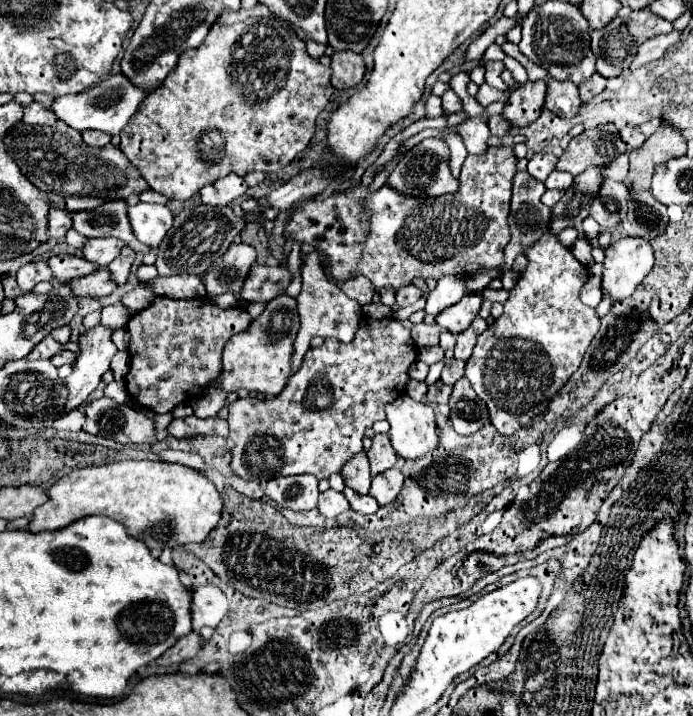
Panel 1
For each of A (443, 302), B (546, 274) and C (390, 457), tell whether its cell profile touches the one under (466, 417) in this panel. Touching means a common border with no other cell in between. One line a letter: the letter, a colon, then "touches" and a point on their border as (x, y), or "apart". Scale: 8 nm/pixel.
A: apart
B: touches (477, 394)
C: apart

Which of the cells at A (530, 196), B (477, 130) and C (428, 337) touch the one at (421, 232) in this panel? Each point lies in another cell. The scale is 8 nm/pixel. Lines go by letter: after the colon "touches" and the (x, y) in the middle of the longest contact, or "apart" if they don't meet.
A: touches (507, 221)
B: touches (479, 154)
C: apart

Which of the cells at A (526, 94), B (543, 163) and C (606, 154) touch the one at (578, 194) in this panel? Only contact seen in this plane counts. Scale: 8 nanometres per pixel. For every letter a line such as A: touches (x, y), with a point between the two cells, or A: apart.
A: apart
B: apart
C: touches (590, 166)

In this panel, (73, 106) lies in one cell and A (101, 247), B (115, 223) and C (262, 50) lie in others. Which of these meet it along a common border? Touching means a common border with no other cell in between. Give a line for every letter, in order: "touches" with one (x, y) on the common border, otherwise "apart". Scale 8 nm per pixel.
A: apart
B: apart
C: touches (134, 114)

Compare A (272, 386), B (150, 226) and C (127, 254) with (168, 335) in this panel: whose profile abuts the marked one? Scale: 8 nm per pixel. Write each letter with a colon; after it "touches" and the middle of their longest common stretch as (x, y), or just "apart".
A: touches (223, 350)
B: apart
C: apart

